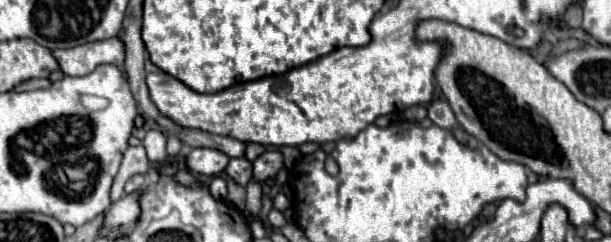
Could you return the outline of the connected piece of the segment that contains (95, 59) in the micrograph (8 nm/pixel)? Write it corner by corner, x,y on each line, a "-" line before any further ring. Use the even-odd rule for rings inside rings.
119,38
91,42
83,46
75,46
69,50
53,50
53,56
67,76
85,76
93,72
99,64
115,64
123,66
125,50

